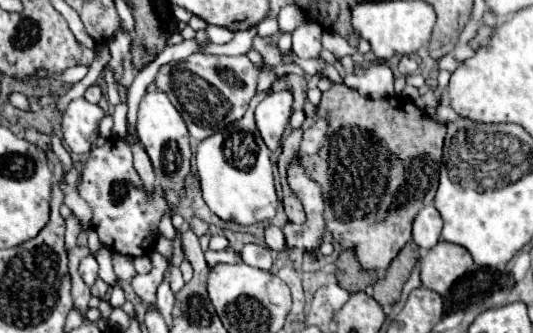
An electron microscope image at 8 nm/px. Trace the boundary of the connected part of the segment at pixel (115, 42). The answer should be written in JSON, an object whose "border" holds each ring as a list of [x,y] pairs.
{"border":[[[116,31],[114,37],[108,43],[110,53],[112,53],[112,59],[110,59],[108,65],[114,69],[114,79],[116,81],[120,81],[120,77],[122,77],[122,59],[130,51],[130,41],[132,41],[130,35],[126,35],[122,31]]]}

